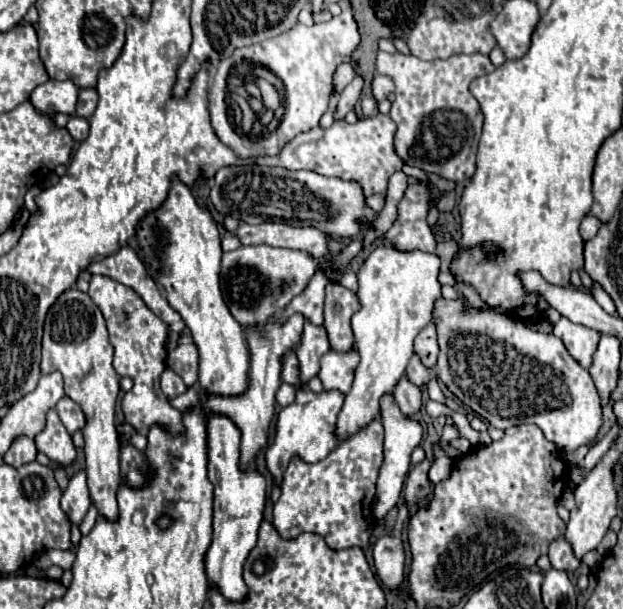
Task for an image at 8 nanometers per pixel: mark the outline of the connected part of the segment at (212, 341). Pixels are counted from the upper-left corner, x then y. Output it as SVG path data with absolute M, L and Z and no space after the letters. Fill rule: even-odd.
M172 177L168 199L154 211L146 213L136 225L138 255L150 269L156 283L162 285L166 299L190 329L200 351L198 383L202 391L214 395L238 395L246 391L250 369L246 337L242 325L232 317L220 291L220 233L206 205L200 205L192 189ZM152 239L160 239L160 251L152 261Z

